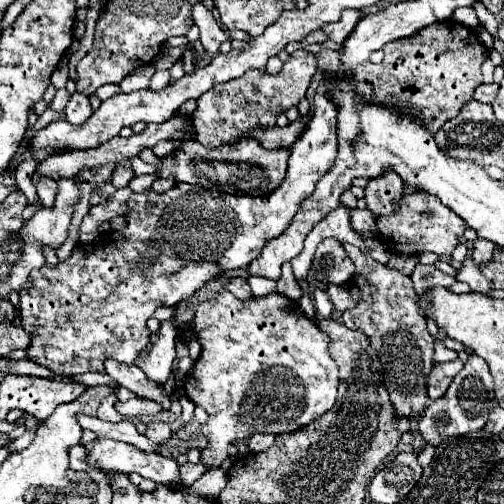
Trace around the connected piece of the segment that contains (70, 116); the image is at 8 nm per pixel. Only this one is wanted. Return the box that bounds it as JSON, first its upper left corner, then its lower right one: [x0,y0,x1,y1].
[65,93,93,125]

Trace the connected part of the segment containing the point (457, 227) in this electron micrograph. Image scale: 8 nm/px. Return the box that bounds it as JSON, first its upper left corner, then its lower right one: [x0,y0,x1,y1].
[377,191,467,255]

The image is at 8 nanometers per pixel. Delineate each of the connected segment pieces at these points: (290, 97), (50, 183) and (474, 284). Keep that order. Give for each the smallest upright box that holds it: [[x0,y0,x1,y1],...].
[[193,51,317,147],[37,179,57,207],[455,257,491,293]]

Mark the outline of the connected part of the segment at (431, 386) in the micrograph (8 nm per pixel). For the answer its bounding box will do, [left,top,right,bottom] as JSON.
[427,359,463,400]

